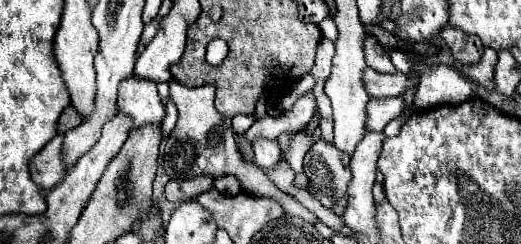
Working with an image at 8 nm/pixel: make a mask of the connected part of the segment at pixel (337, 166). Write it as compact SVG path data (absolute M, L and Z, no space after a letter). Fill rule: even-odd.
M324 140L312 144L304 156L304 172L308 176L310 192L328 208L346 196L348 182L352 180L348 160L348 154Z

